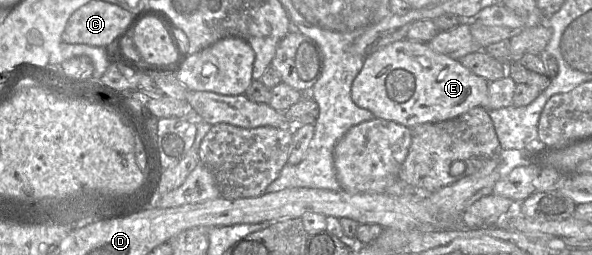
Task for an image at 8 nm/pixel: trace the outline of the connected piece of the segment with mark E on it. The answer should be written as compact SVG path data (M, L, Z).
M406 38L379 49L365 59L352 83L351 98L358 107L371 111L376 118L412 128L418 124L453 119L475 107L486 107L488 86L485 78L474 74L458 60L433 51L428 43Z

